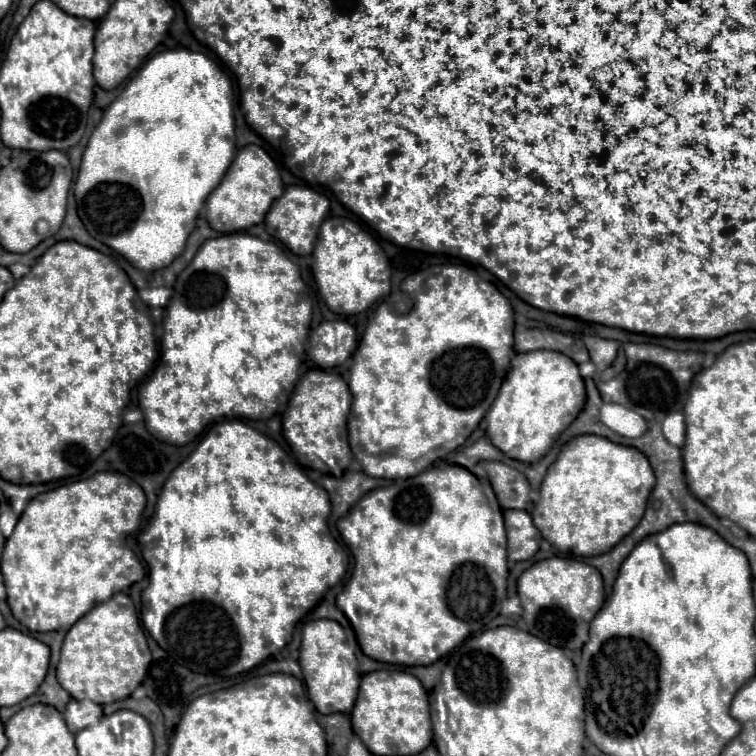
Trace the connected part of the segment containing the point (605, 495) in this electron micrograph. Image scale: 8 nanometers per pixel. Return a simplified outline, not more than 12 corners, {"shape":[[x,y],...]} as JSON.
{"shape":[[577,435],[533,523],[561,553],[613,549],[641,521],[649,459]]}

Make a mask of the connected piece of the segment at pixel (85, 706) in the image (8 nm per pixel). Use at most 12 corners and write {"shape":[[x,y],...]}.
{"shape":[[71,699],[63,717],[69,731],[97,725],[101,705]]}

